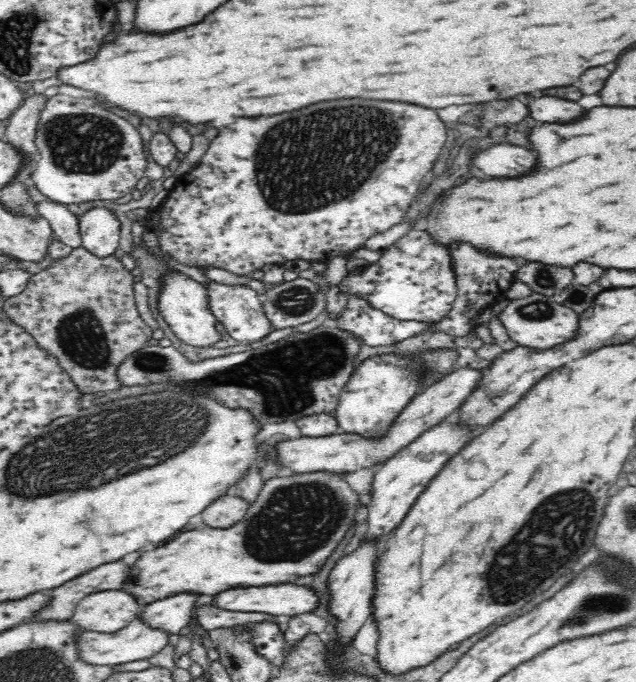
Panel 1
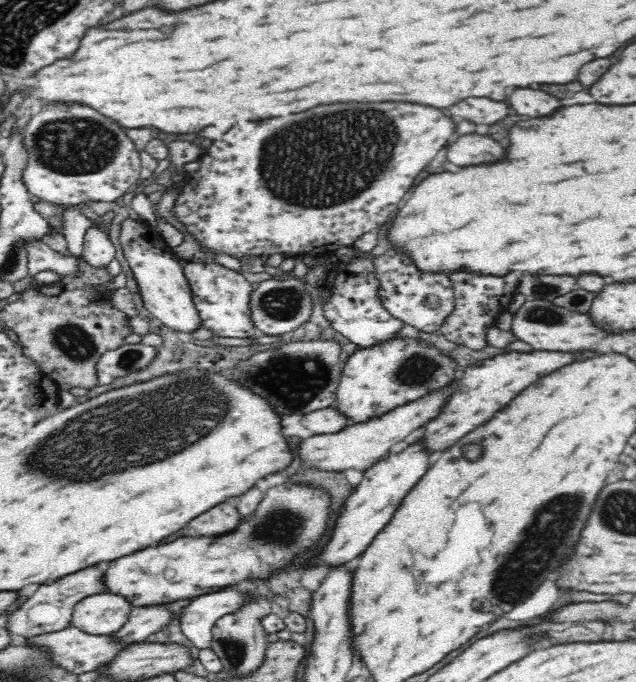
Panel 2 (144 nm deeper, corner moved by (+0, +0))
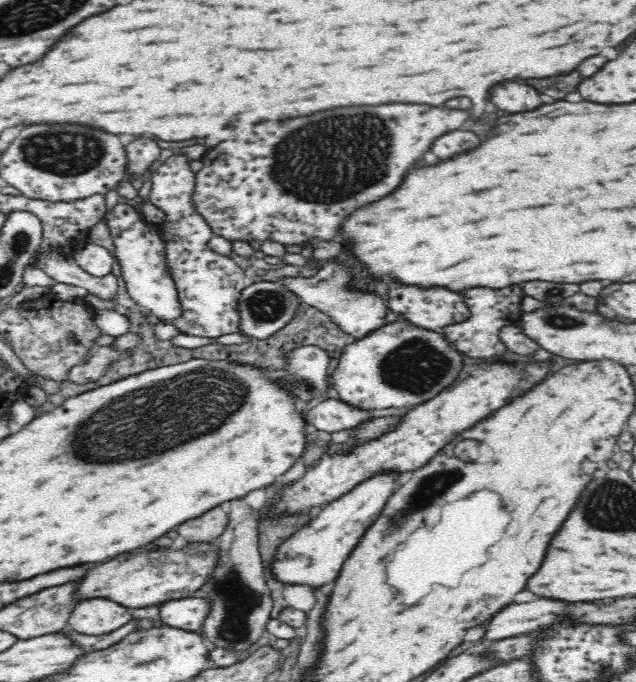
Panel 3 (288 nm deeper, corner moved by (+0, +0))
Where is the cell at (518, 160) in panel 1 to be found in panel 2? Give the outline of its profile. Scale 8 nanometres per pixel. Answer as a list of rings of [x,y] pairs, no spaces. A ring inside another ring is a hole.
[[[468,134],[460,136],[454,144],[448,146],[448,160],[458,166],[476,166],[476,164],[492,164],[502,160],[506,154],[506,148],[486,136]]]

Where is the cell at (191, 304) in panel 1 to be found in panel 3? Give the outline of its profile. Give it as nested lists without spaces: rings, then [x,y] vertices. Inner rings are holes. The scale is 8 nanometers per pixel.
[[[118,204],[114,212],[106,214],[108,226],[112,232],[112,240],[116,250],[112,252],[122,270],[122,278],[126,282],[126,290],[134,302],[144,308],[144,312],[156,316],[160,322],[176,324],[184,318],[182,298],[178,298],[178,284],[174,282],[174,268],[168,258],[168,244],[162,240],[158,226],[148,224],[144,216],[130,204]]]

